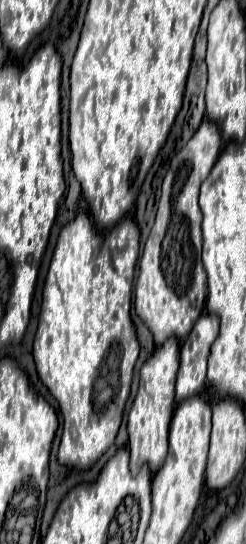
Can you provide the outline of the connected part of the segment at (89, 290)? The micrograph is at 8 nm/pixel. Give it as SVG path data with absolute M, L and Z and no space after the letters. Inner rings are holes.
M84 210L73 222L63 226L49 264L43 286L43 302L39 326L33 342L33 358L41 382L57 400L63 414L63 436L59 446L59 462L79 470L91 468L101 454L115 442L123 408L129 398L133 366L139 356L139 340L131 326L131 282L139 256L139 228L131 216L125 216L108 237L99 236Z

